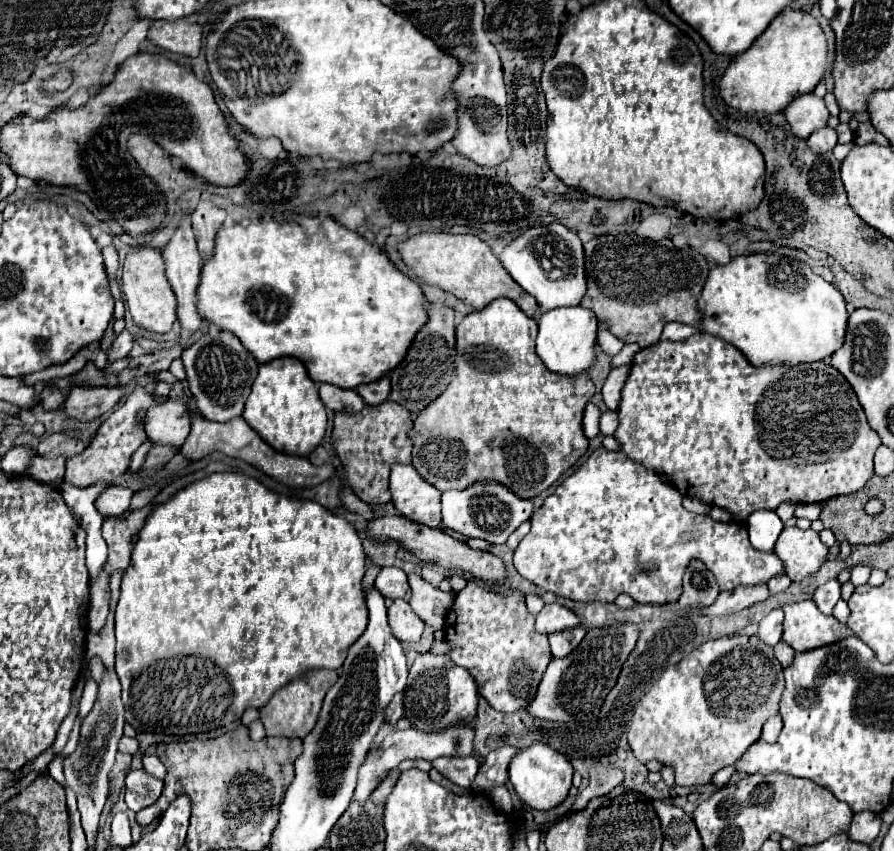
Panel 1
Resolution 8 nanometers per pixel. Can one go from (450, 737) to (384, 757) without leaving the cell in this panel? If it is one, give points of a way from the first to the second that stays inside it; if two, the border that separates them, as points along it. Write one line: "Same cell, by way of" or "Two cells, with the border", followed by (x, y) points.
Same cell, by way of (417, 745)

